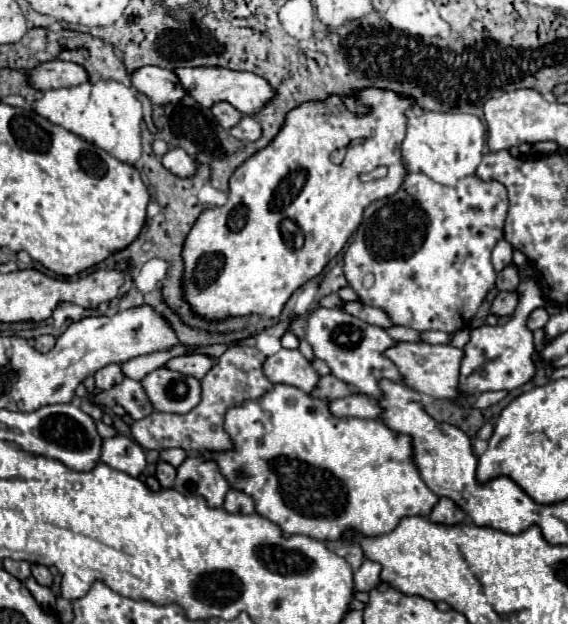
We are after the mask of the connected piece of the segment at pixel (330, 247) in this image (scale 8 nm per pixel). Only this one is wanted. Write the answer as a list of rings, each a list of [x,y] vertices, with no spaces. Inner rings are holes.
[[[365,87],[365,89],[357,89],[355,91],[355,99],[363,105],[367,105],[369,113],[367,115],[355,115],[351,113],[345,103],[343,103],[345,97],[341,95],[329,95],[327,99],[323,101],[305,101],[301,105],[297,105],[295,109],[291,109],[287,115],[285,115],[285,121],[279,129],[279,133],[275,135],[275,139],[263,147],[261,151],[257,151],[255,155],[251,155],[245,163],[241,163],[231,179],[229,179],[229,195],[227,195],[227,203],[223,207],[213,207],[213,209],[205,209],[199,219],[195,221],[193,229],[189,231],[187,239],[185,239],[185,245],[183,245],[183,261],[185,261],[185,273],[183,273],[183,287],[185,287],[185,297],[187,301],[191,303],[193,311],[205,319],[225,319],[229,315],[261,315],[265,319],[275,319],[279,317],[283,305],[287,303],[287,299],[291,297],[291,293],[301,287],[303,283],[307,283],[309,279],[317,277],[323,267],[345,247],[345,243],[349,241],[349,237],[355,233],[355,229],[359,227],[361,219],[363,219],[363,209],[377,201],[377,199],[383,199],[383,197],[389,197],[393,195],[405,175],[407,175],[407,169],[403,165],[403,159],[401,159],[401,141],[405,137],[405,129],[407,129],[407,117],[405,117],[405,111],[413,105],[413,99],[411,97],[403,97],[395,91],[389,91],[389,89],[377,89],[377,87]],[[345,147],[347,153],[345,153],[345,159],[341,165],[335,165],[331,163],[331,153],[335,149],[341,149]],[[377,167],[385,167],[385,175],[383,177],[377,177],[373,175],[373,171]]]

